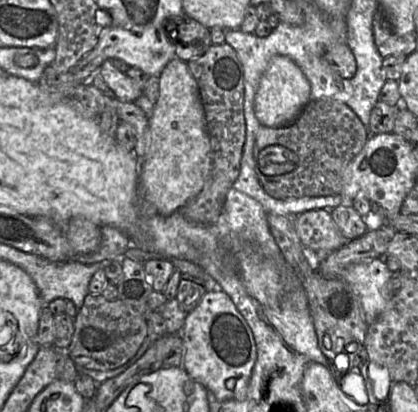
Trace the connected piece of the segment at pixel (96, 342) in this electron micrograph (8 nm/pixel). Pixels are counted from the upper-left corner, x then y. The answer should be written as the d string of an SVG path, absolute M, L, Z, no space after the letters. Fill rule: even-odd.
M88 293L74 317L74 332L66 350L75 365L91 370L114 370L126 364L149 335L148 325L132 306L120 299L108 301L101 294Z

